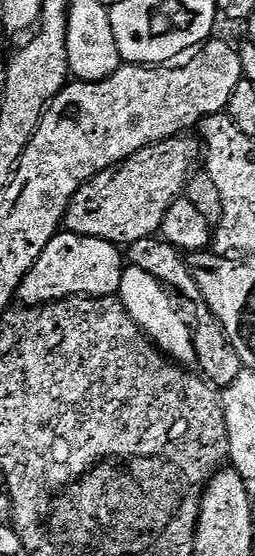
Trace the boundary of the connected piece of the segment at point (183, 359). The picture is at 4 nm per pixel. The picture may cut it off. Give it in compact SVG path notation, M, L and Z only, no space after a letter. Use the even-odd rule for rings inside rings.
M130 266L123 271L118 296L128 314L140 326L140 330L149 336L156 347L177 364L183 366L197 365L196 350L194 349L194 333L189 319L186 320L178 313L174 305L175 297L168 291L166 285L160 283L152 274L144 274L144 270Z

